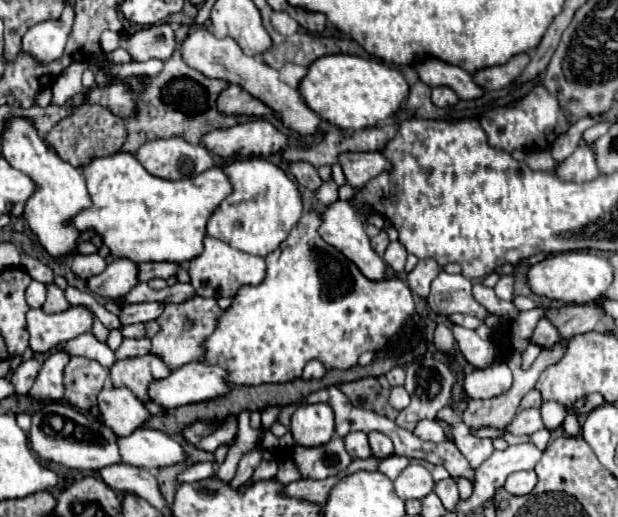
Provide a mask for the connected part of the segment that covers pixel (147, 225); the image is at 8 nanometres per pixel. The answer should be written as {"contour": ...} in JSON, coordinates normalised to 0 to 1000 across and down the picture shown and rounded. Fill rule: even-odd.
{"contour":[[[186,294],[183,302],[150,306],[144,317],[131,321],[134,340],[141,352],[141,368],[147,379],[147,402],[131,406],[112,429],[128,449],[154,449],[167,460],[170,476],[180,484],[186,499],[206,499],[218,511],[228,507],[306,507],[328,484],[328,456],[332,456],[332,429],[341,410],[358,395],[364,379],[374,375],[374,356],[364,333],[351,321],[325,333],[322,340],[299,344],[299,348],[267,348],[241,337],[215,298],[209,294]]]}

